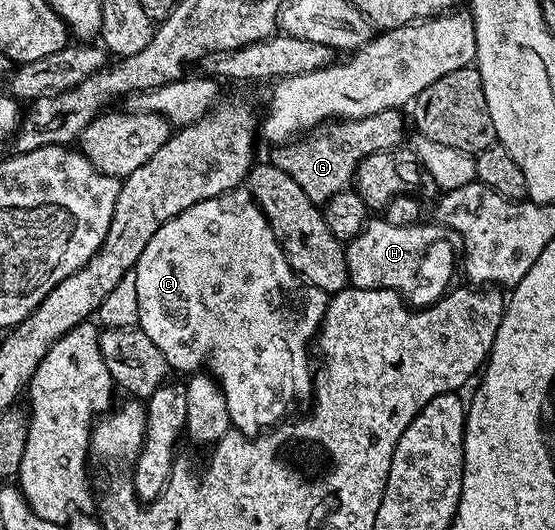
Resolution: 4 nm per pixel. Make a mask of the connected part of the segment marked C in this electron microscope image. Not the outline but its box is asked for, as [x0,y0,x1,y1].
[134,185,328,436]

